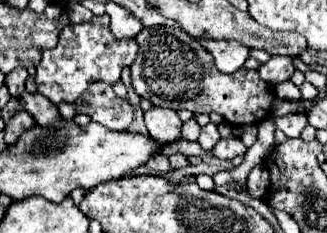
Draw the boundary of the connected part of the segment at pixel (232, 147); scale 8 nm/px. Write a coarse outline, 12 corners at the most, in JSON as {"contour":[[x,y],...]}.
{"contour":[[239,126],[233,128],[235,136],[221,138],[213,148],[219,160],[233,160],[247,152],[247,146],[237,138]]}

